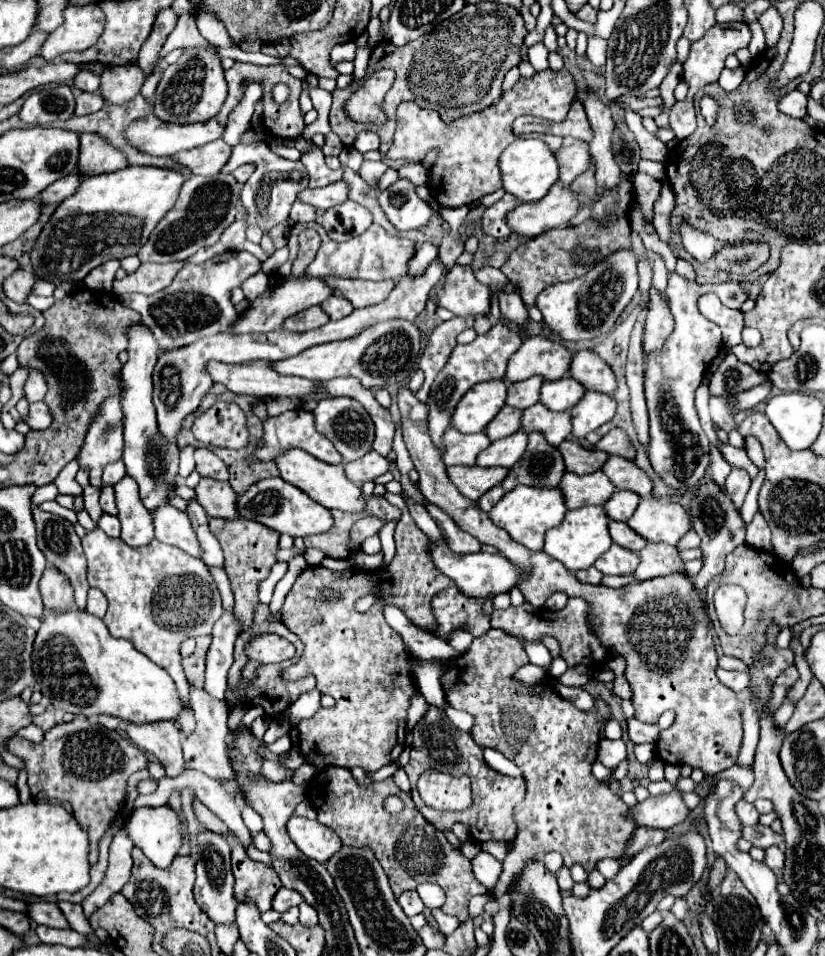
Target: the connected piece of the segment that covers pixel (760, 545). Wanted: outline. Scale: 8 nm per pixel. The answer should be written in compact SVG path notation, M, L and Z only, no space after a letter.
M756 515L752 523L746 527L746 543L752 545L754 549L770 551L772 549L772 539L770 539L770 527L762 519L762 515Z

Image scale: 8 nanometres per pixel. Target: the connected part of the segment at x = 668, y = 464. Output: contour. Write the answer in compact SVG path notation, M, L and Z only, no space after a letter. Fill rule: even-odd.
M672 273L668 279L666 295L670 311L674 315L674 331L664 341L662 351L652 351L646 357L646 377L644 377L644 395L648 403L650 417L650 443L648 457L654 471L674 489L692 487L708 469L710 443L706 433L700 427L700 419L694 407L694 391L700 387L710 361L722 347L720 327L708 321L698 311L698 299L704 293L716 293L726 307L740 309L748 299L748 291L740 283L720 283L720 285L698 285L686 277Z

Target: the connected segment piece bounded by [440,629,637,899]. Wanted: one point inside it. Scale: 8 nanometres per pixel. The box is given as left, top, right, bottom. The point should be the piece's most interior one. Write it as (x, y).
(566, 809)

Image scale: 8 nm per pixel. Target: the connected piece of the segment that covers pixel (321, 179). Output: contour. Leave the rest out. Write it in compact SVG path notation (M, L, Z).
M311 142L311 150L308 155L302 155L302 163L308 169L308 189L324 187L342 179L342 169L332 170L325 163L325 156L318 146Z

